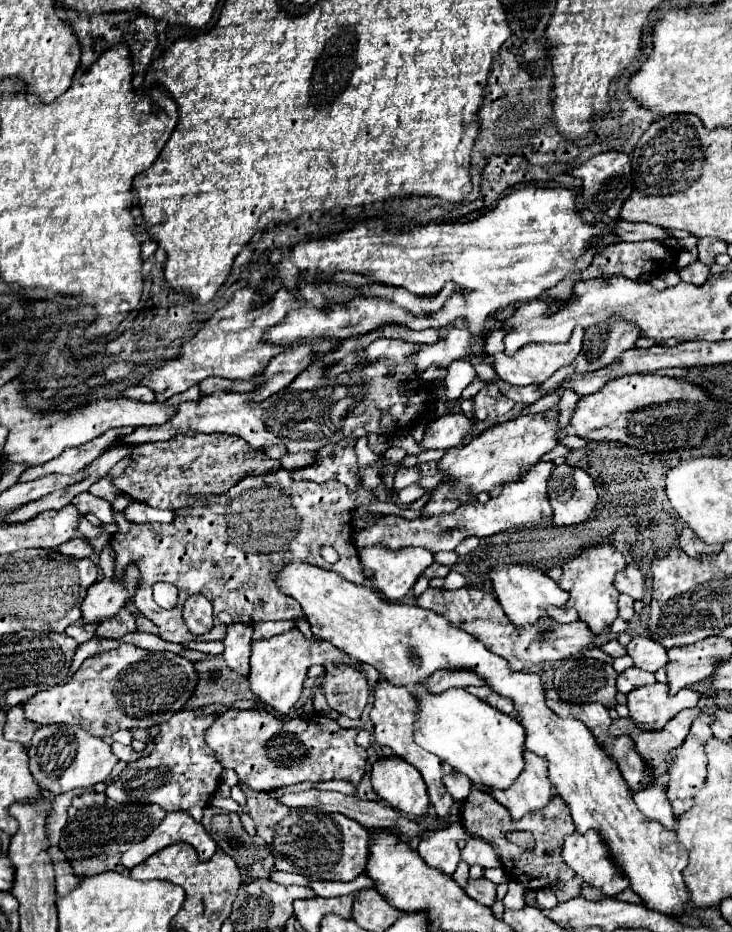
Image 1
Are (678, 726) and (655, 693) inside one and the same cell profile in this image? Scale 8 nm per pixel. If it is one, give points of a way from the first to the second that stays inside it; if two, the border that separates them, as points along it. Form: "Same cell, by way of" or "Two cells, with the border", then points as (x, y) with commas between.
Two cells, with the border (629, 717), (642, 730), (656, 731), (664, 728), (682, 710), (697, 707)

